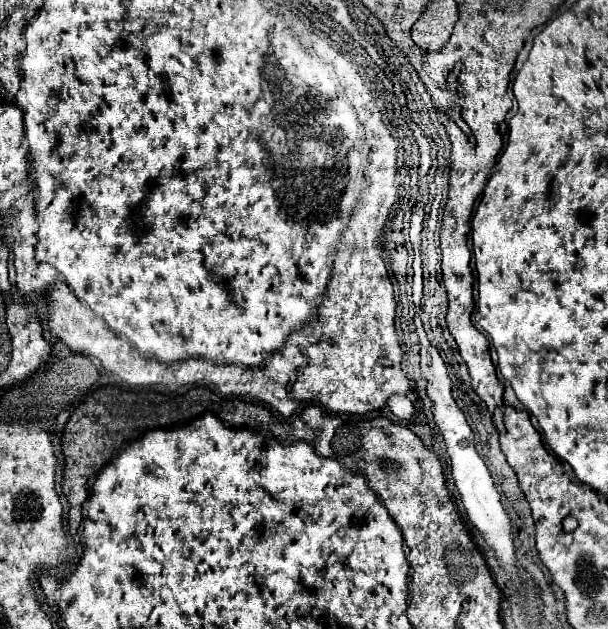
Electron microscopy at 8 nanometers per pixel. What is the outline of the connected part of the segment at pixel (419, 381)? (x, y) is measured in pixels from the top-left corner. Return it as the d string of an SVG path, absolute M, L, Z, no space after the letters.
M420 340L420 368L422 368L422 372L418 370L418 374L408 374L408 376L415 381L415 390L422 388L428 394L428 398L432 400L434 422L440 428L444 444L448 448L450 462L452 462L452 478L454 478L456 488L462 496L468 518L484 534L486 542L494 548L502 568L514 580L518 570L514 566L514 536L512 536L510 516L502 508L500 494L492 482L492 476L490 476L484 460L478 456L478 452L474 448L474 434L472 434L468 422L464 418L464 412L458 408L458 404L452 398L452 382L448 378L448 370L446 370L446 366L442 366L442 358L440 358L438 350L430 342L424 342L424 340Z

